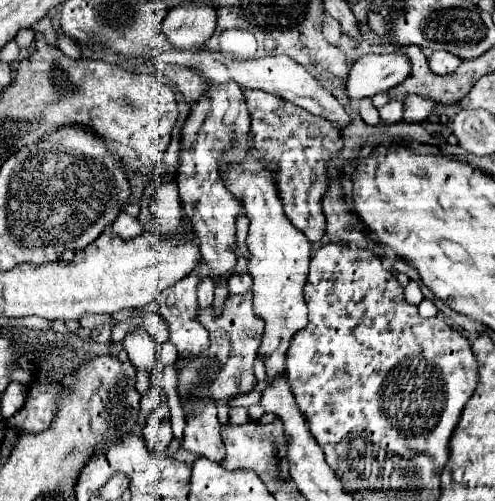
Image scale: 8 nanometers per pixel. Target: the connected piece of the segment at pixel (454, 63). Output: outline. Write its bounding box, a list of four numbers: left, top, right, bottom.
[429,51,461,75]

